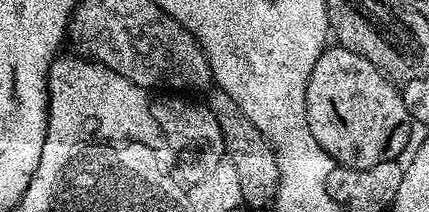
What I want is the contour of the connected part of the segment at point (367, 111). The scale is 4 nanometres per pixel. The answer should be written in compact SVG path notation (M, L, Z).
M326 47L319 55L307 83L305 114L311 135L315 135L319 147L323 147L337 165L345 165L349 169L366 169L375 167L375 163L394 160L399 151L403 151L403 143L407 143L411 124L401 89L370 61L363 59L363 55L340 47Z

